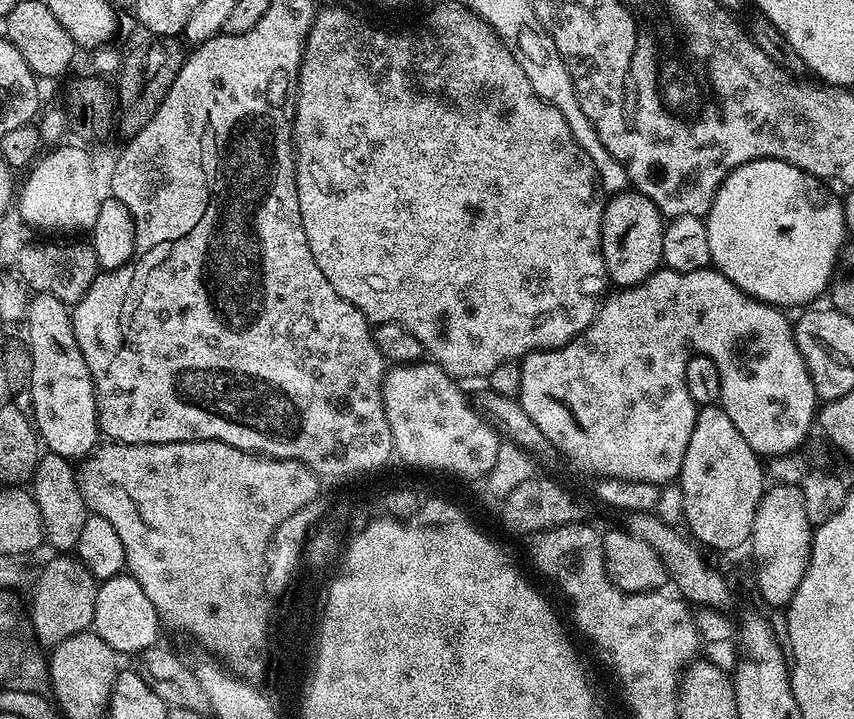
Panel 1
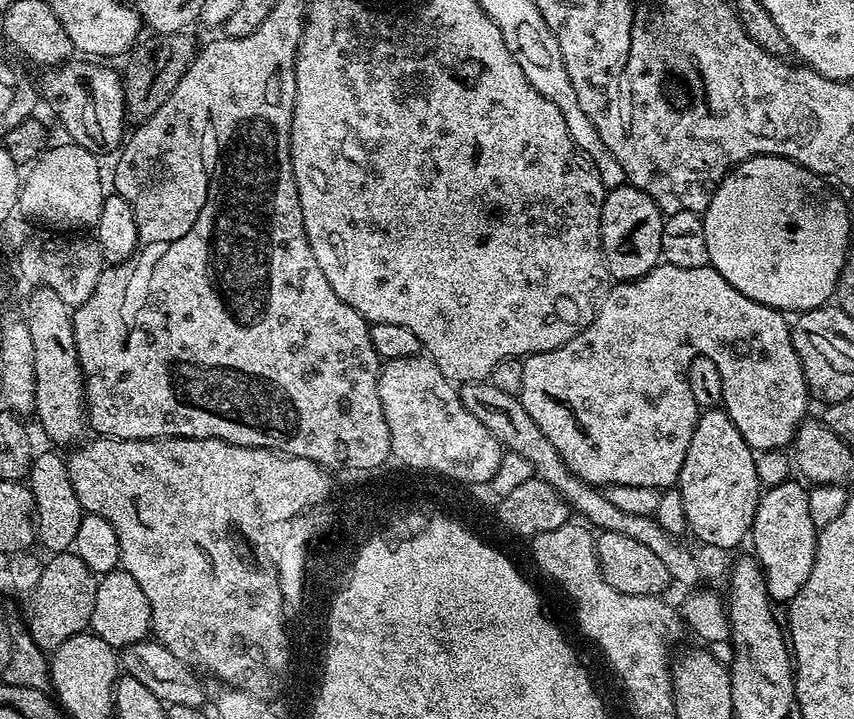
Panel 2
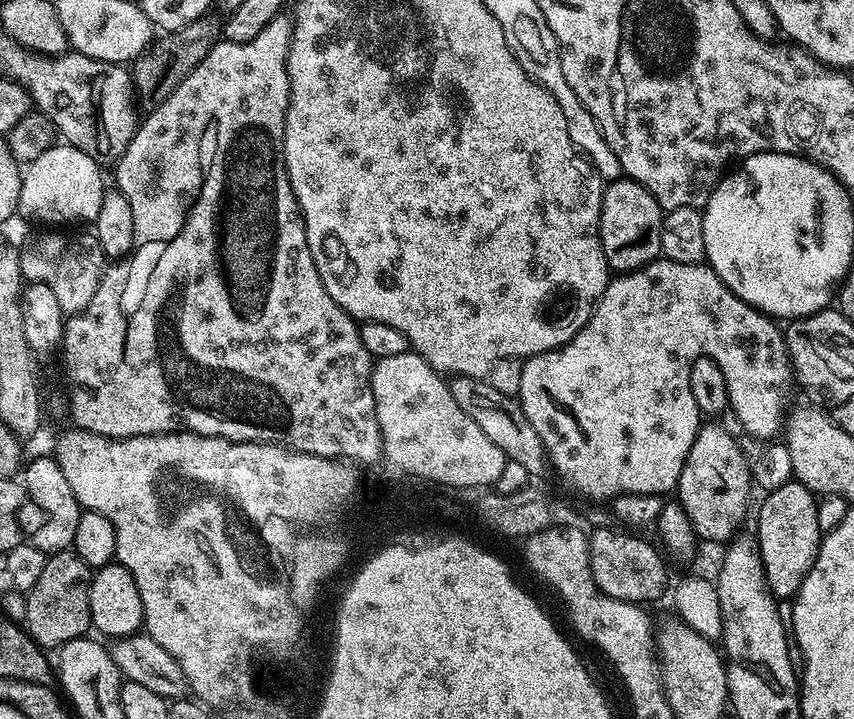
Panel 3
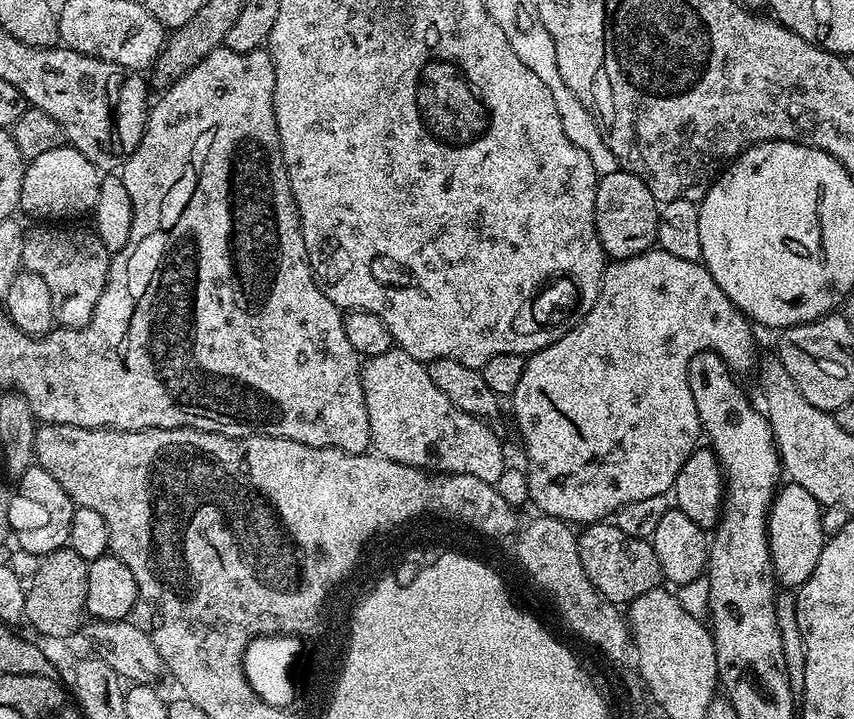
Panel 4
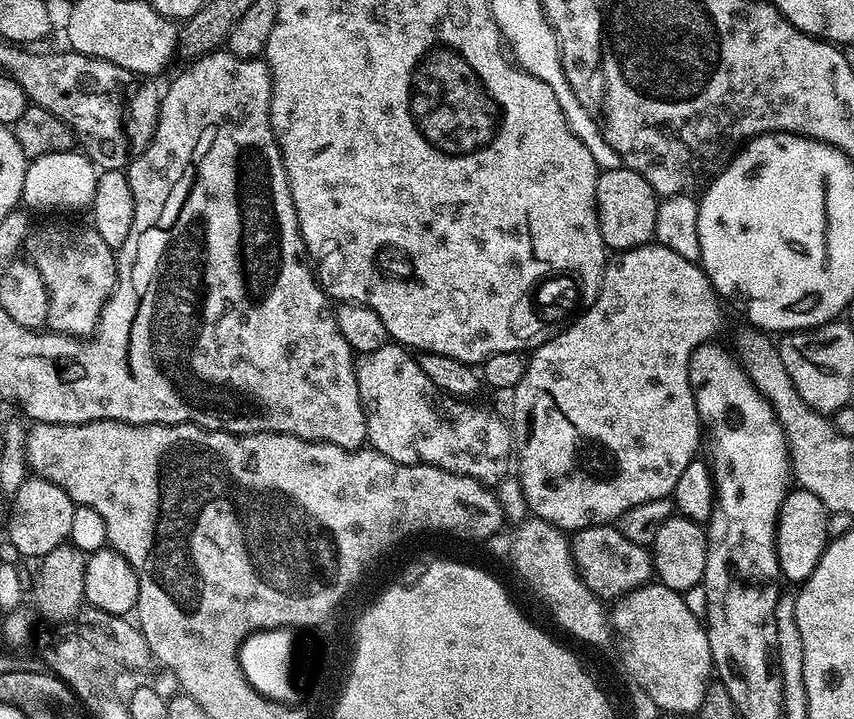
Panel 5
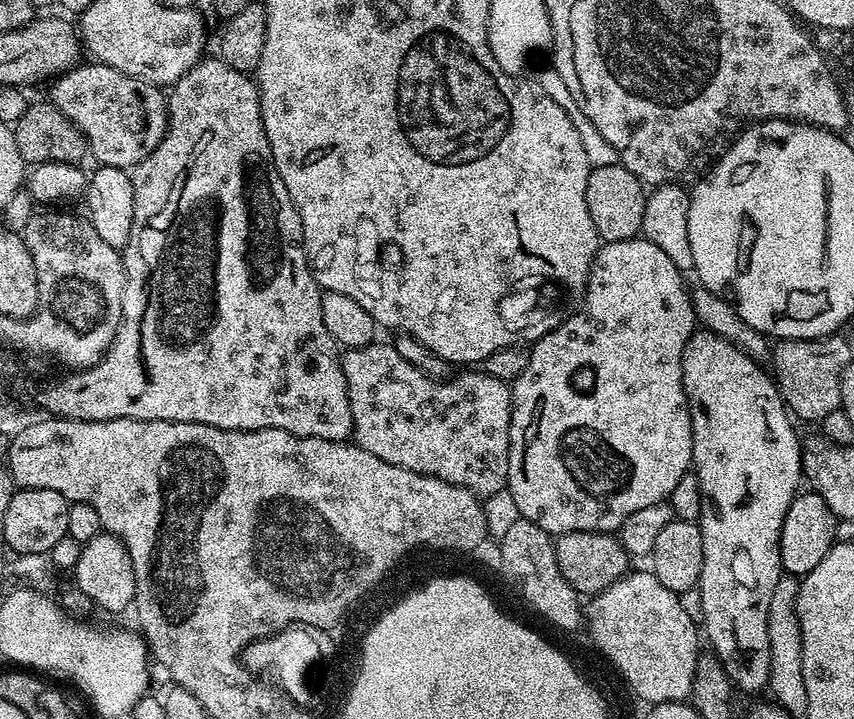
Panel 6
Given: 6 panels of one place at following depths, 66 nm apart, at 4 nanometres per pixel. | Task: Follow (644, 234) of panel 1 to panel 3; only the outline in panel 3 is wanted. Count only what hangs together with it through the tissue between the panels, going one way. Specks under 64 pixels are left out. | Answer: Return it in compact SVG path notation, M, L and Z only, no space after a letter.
M621 178L605 187L600 207L600 241L613 273L636 272L661 255L660 235L664 212L655 198L638 182Z

